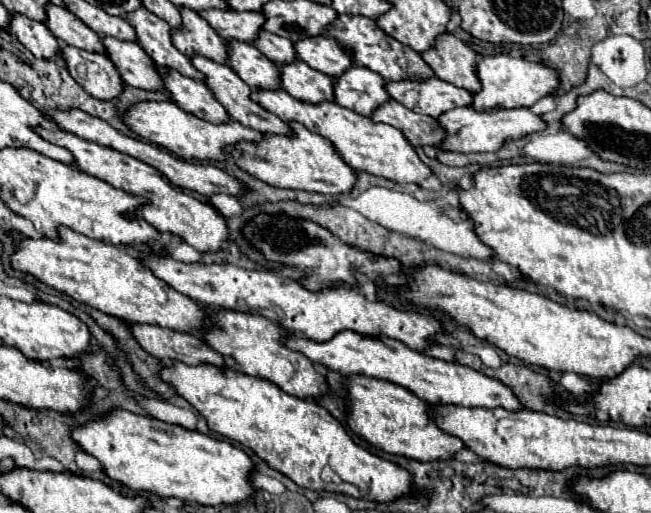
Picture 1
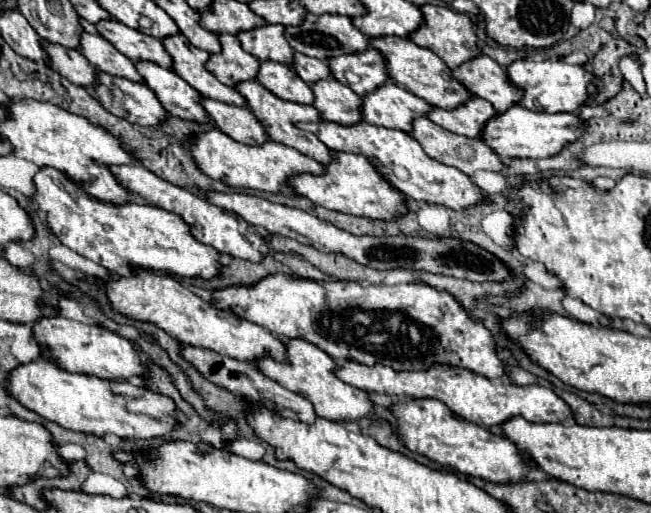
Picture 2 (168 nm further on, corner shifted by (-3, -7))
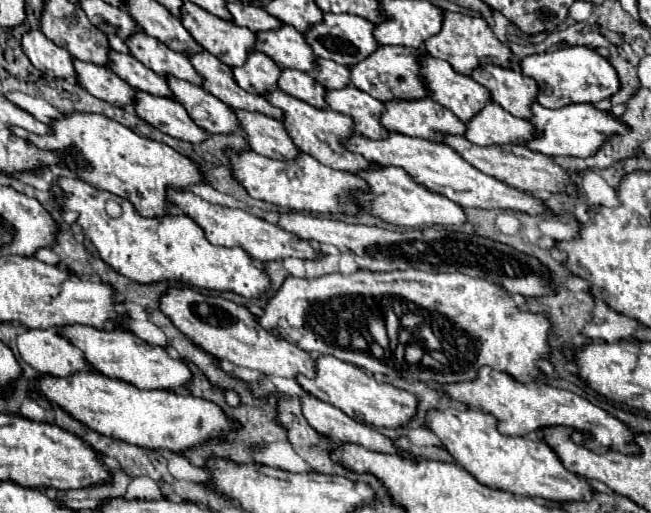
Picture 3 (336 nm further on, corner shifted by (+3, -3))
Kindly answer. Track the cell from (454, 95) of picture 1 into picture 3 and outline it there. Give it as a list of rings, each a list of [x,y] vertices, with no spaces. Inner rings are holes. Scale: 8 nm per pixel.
[[[489,103],[469,125],[469,141],[475,145],[527,145],[535,139],[535,125],[515,117],[497,103]]]

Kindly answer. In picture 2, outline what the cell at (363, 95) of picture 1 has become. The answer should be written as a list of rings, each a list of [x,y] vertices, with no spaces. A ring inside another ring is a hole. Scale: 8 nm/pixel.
[[[385,81],[375,91],[361,97],[361,115],[371,125],[411,131],[411,121],[433,107],[393,81]]]

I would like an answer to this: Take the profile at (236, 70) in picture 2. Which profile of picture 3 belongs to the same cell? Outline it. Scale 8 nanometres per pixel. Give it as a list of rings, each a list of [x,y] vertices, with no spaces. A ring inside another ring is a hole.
[[[249,53],[247,63],[243,67],[233,69],[235,81],[249,93],[263,95],[277,91],[277,81],[281,77],[281,67],[265,53]]]

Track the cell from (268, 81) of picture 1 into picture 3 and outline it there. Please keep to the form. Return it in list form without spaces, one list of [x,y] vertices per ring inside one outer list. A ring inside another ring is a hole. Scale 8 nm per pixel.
[[[283,69],[281,79],[279,79],[279,89],[317,107],[317,109],[327,109],[325,103],[325,87],[313,79],[313,75],[305,71],[295,71],[295,69]]]

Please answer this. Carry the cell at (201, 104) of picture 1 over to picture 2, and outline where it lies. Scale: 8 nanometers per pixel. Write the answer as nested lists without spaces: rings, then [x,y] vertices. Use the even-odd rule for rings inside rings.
[[[203,97],[201,105],[207,111],[211,123],[231,139],[245,145],[259,145],[259,141],[267,141],[263,125],[255,119],[255,115],[247,107],[229,105],[209,97]]]

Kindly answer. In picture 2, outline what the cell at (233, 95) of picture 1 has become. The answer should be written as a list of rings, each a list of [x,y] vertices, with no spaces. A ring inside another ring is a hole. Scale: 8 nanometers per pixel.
[[[253,79],[253,81],[239,81],[239,83],[235,83],[235,91],[245,97],[249,111],[251,111],[251,113],[259,119],[259,123],[265,127],[265,133],[267,133],[269,139],[279,141],[279,143],[283,143],[283,145],[287,145],[287,147],[293,147],[293,149],[297,149],[299,153],[303,153],[303,155],[307,155],[307,157],[311,157],[311,159],[315,159],[315,161],[319,161],[319,163],[323,163],[323,165],[327,165],[327,161],[331,161],[329,149],[327,149],[313,133],[305,133],[305,131],[301,131],[301,129],[295,127],[295,123],[299,123],[299,121],[321,121],[319,113],[315,113],[315,109],[311,109],[311,105],[299,105],[299,103],[283,101],[283,99],[275,97],[271,91],[267,91],[267,89],[265,89],[261,83],[257,83],[255,79]]]

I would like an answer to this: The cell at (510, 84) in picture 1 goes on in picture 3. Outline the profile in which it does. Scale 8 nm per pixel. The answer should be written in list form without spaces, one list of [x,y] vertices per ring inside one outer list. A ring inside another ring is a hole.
[[[563,47],[553,53],[531,55],[521,61],[521,73],[529,75],[539,85],[537,101],[543,107],[565,107],[571,103],[597,103],[619,91],[619,75],[613,65],[589,47]]]

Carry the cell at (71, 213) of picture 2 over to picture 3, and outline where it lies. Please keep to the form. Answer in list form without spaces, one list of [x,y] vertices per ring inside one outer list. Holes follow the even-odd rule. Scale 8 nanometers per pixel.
[[[61,177],[59,185],[71,197],[59,197],[65,211],[77,211],[77,223],[85,231],[85,239],[97,249],[97,255],[119,275],[129,281],[149,285],[159,281],[179,281],[189,287],[207,291],[233,291],[241,297],[255,299],[269,291],[271,281],[261,267],[257,267],[251,255],[243,247],[221,247],[211,245],[203,229],[187,215],[169,215],[161,219],[147,219],[127,199],[117,199],[123,207],[119,219],[111,219],[105,213],[105,203],[113,195],[99,191],[77,177]]]

